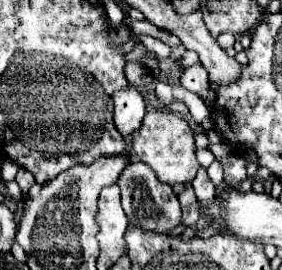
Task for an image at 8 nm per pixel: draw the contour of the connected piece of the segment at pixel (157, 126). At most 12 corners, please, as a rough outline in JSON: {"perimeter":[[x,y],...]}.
{"perimeter":[[148,109],[132,153],[158,181],[196,177],[194,133],[182,115]]}

